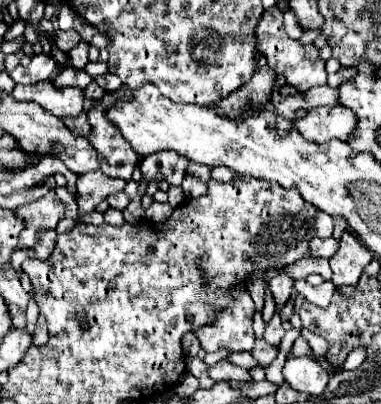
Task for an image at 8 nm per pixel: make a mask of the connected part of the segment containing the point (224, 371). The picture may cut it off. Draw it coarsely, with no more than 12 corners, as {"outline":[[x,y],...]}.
{"outline":[[218,361],[208,369],[214,381],[250,381],[250,373],[238,365]]}

